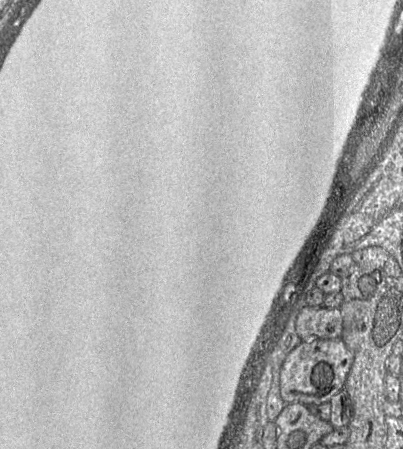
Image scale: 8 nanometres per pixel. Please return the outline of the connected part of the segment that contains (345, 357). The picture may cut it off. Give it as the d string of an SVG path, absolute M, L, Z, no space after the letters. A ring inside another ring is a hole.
M342 338L302 341L286 357L280 371L280 393L285 405L319 405L344 390L353 353Z

